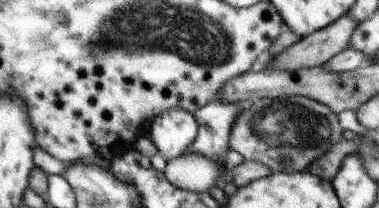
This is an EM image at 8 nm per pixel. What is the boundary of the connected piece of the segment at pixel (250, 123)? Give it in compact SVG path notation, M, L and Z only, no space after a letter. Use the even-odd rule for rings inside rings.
M281 96L276 100L258 100L250 107L241 109L232 125L228 148L244 156L244 160L266 165L272 172L300 172L306 171L314 159L332 149L332 145L337 145L341 139L341 131L337 114L326 105L306 96Z

